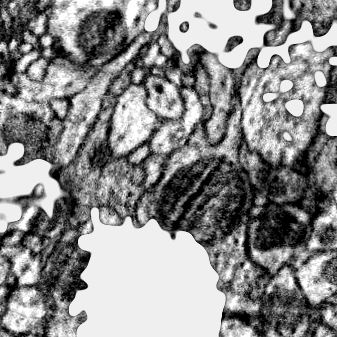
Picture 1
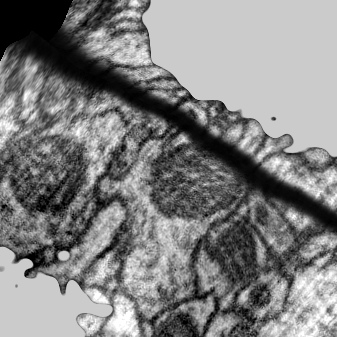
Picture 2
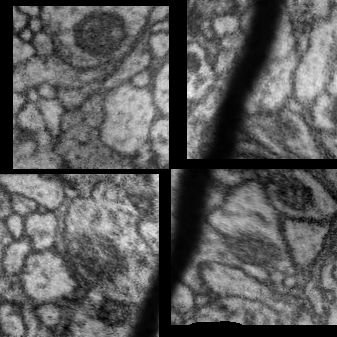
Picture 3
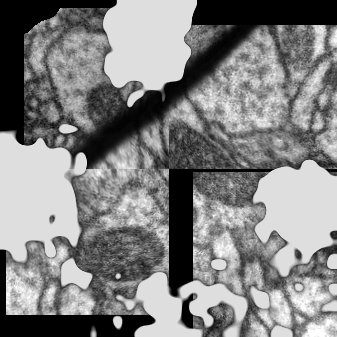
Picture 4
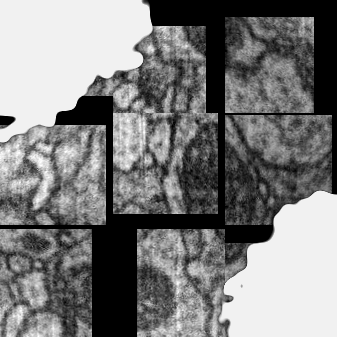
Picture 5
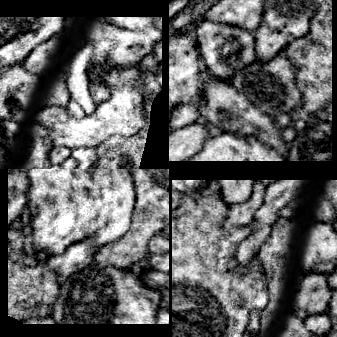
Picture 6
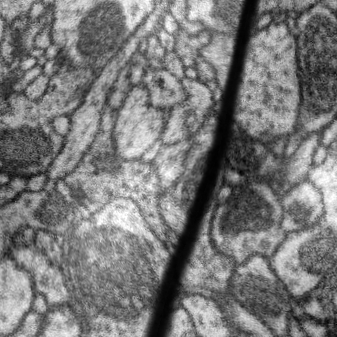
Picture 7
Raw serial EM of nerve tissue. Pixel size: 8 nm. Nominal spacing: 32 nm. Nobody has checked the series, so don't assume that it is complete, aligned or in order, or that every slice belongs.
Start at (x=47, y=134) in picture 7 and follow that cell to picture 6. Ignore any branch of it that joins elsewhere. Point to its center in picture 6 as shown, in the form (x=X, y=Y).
(x=123, y=115)

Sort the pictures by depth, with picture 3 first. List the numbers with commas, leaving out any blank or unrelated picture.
3, 6, 5, 4, 2, 1, 7

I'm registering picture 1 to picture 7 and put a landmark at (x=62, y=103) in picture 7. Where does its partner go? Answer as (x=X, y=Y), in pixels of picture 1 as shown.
(x=63, y=87)

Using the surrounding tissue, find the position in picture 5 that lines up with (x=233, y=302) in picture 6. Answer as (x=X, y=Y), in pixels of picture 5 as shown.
(x=218, y=253)

